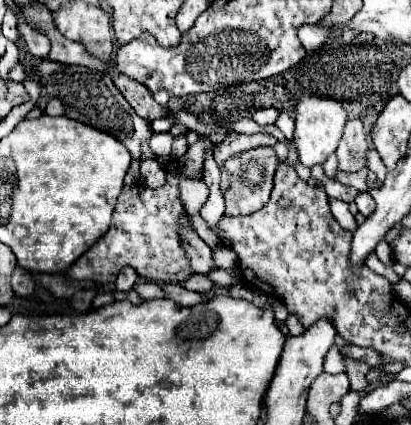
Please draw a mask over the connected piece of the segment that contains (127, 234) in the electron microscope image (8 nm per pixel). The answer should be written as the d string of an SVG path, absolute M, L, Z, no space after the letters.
M167 172L167 180L161 188L151 190L141 182L125 186L119 194L113 220L109 230L95 242L67 272L67 280L93 280L97 284L115 282L123 266L133 266L143 278L157 282L185 282L193 270L187 256L179 246L179 214L185 212L179 200L177 178L173 172Z

